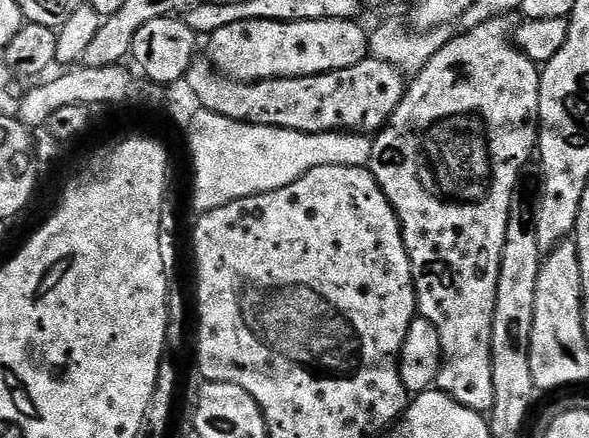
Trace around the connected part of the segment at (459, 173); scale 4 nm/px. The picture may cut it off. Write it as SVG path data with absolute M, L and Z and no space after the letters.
M508 16L491 18L480 23L473 30L458 32L442 49L431 55L429 62L406 84L405 94L389 117L384 129L372 138L373 150L368 170L379 183L385 198L397 213L401 234L407 247L409 262L413 268L413 286L417 292L417 311L439 331L439 343L443 343L444 358L437 376L436 388L455 399L463 407L482 415L488 414L495 403L495 379L491 379L491 319L495 319L495 291L499 287L499 263L503 259L503 243L507 239L507 219L511 211L511 195L517 180L526 172L529 160L534 160L539 145L539 83L541 69L522 49L517 48L510 38L514 36L515 25Z

